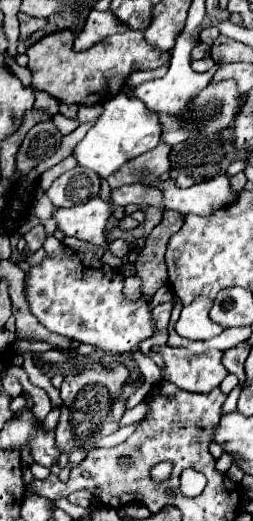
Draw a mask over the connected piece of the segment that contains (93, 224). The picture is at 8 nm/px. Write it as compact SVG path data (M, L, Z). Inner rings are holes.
M95 198L75 208L55 208L51 220L57 222L57 230L61 230L65 236L73 236L91 244L101 244L105 250L103 260L111 267L119 269L123 264L119 258L109 254L105 244L104 229L109 216L111 216L109 204L103 202L101 198ZM75 234L81 234L81 236L75 236Z

